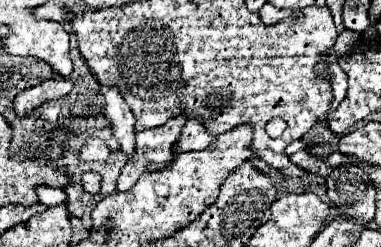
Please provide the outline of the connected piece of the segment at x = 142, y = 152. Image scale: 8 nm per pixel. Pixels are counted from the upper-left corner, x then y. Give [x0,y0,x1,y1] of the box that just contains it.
[117,116,185,190]

